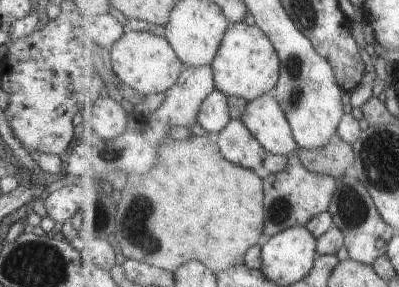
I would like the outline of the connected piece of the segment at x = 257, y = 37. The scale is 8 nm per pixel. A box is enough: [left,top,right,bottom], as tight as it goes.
[212,21,284,101]

